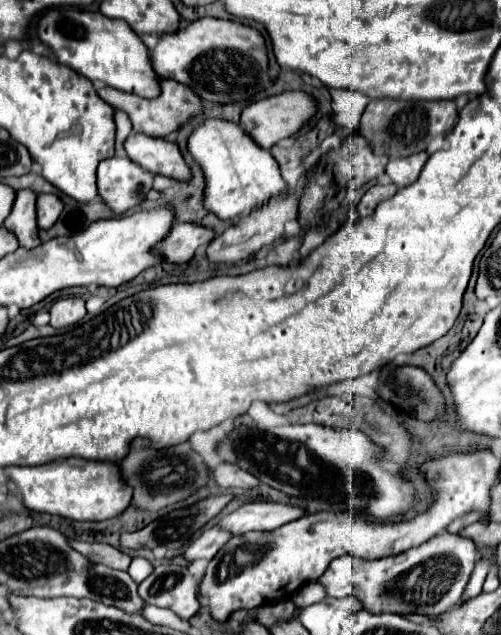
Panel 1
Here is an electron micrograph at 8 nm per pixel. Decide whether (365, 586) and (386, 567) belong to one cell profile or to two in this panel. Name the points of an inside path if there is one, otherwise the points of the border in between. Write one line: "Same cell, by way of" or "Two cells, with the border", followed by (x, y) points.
Same cell, by way of (366, 586), (376, 574)

